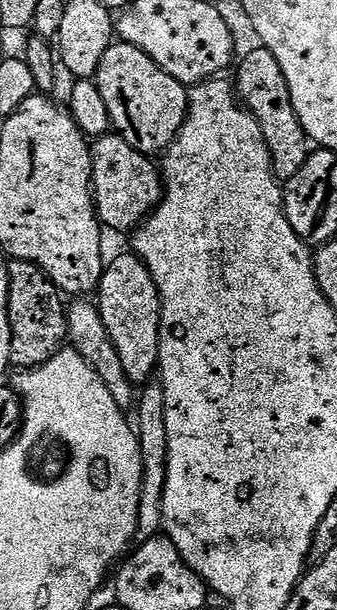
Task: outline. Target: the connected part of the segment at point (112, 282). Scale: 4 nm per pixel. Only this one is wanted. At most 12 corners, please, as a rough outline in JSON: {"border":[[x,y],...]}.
{"border":[[130,251],[96,304],[128,379],[158,368],[162,300]]}

